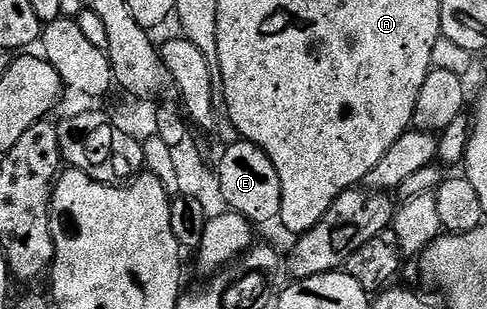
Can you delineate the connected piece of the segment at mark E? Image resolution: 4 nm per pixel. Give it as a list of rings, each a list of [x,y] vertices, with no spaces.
[[[238,139],[234,145],[224,146],[225,154],[215,165],[219,187],[223,191],[228,208],[246,217],[254,226],[260,227],[268,221],[276,222],[281,216],[283,191],[279,187],[279,174],[276,173],[271,159],[255,143]]]

